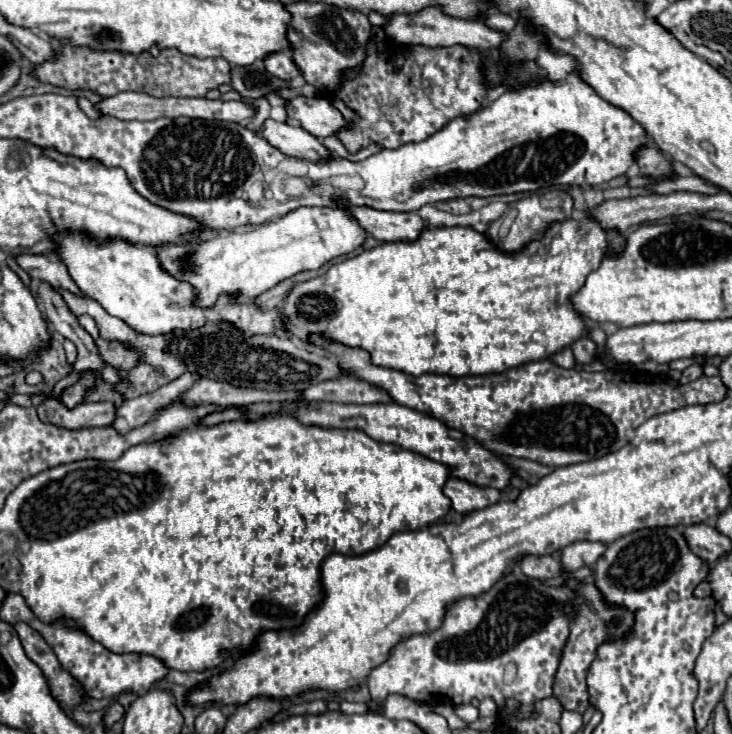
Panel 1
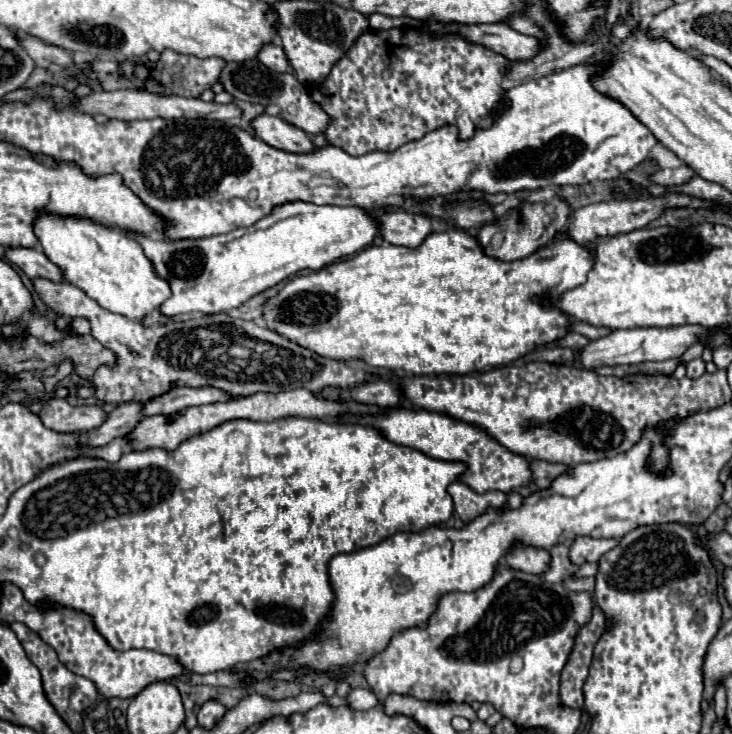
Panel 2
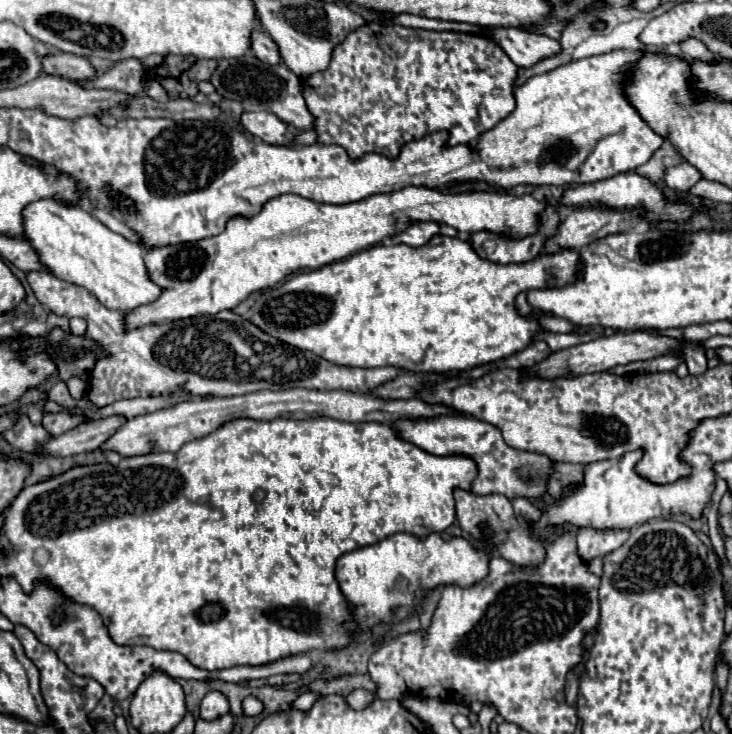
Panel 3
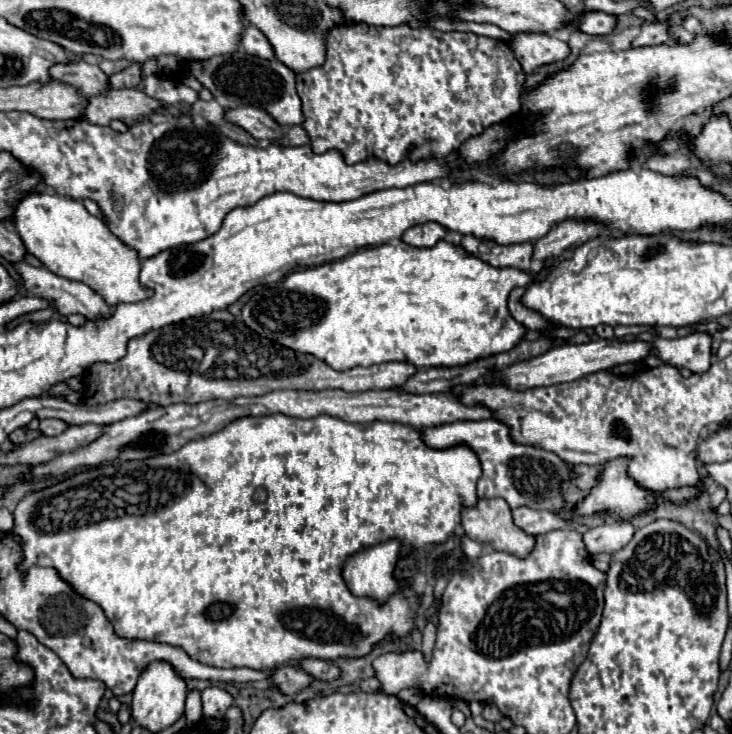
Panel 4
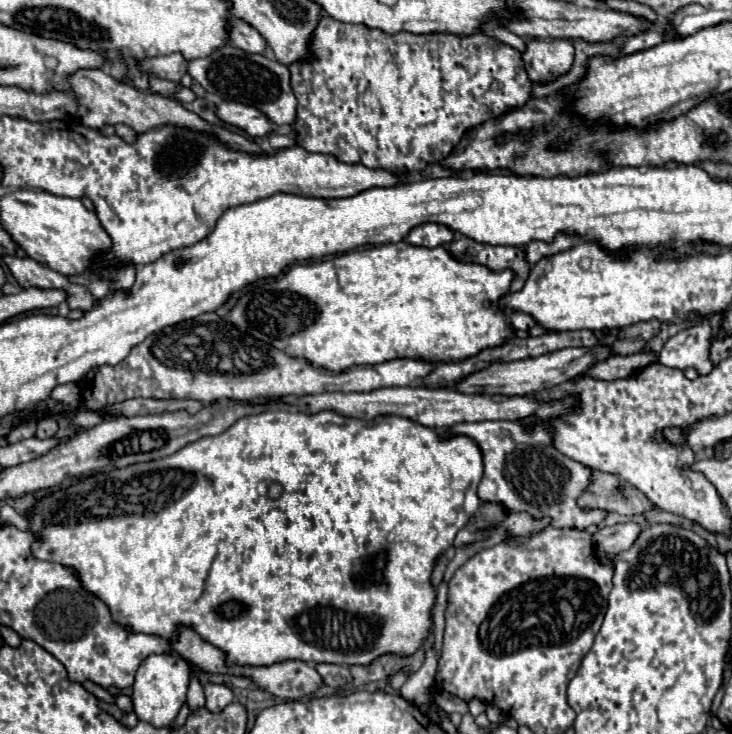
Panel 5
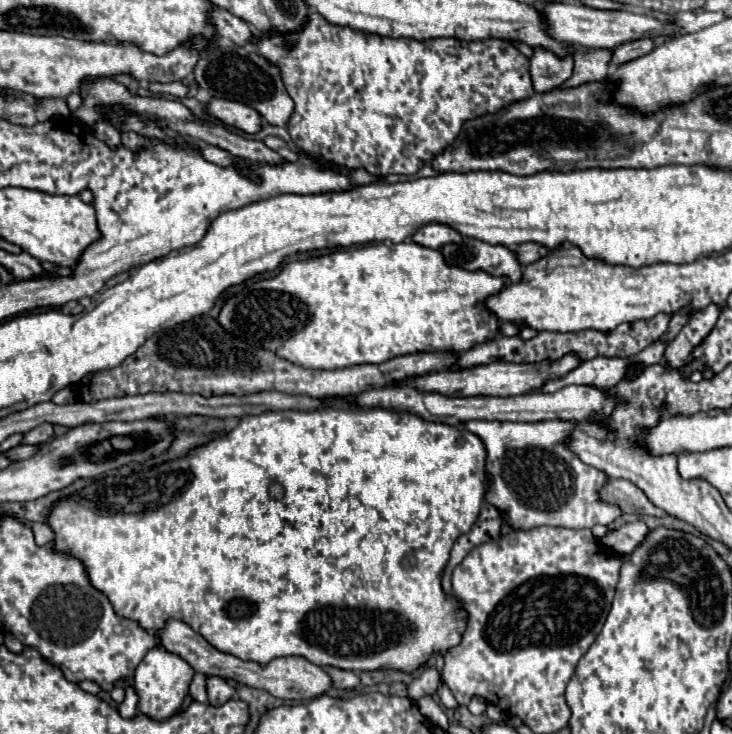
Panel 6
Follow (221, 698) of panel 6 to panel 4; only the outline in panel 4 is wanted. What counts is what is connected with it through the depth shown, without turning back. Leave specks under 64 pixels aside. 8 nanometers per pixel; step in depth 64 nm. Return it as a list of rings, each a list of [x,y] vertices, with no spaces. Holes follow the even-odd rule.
[[[210,686],[202,690],[202,704],[204,704],[204,716],[206,718],[222,718],[224,712],[232,706],[234,698],[216,686]]]

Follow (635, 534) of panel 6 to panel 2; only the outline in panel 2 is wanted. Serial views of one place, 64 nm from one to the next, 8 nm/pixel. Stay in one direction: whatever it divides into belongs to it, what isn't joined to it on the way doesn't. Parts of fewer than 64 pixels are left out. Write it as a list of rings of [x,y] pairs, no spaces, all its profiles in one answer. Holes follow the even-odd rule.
[[[578,536],[570,548],[570,560],[578,564],[578,560],[584,562],[596,562],[604,552],[612,550],[616,544],[620,544],[620,538],[592,538],[592,536]]]

